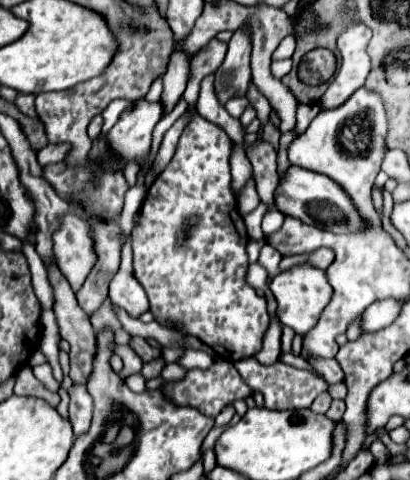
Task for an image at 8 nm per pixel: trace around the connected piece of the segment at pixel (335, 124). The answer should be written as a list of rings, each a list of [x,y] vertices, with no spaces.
[[[361,87],[341,107],[333,111],[321,111],[311,121],[307,131],[289,143],[287,155],[291,165],[323,173],[337,185],[345,187],[347,195],[357,205],[357,181],[365,181],[365,175],[377,175],[381,169],[381,159],[385,153],[385,133],[387,117],[381,97]]]

